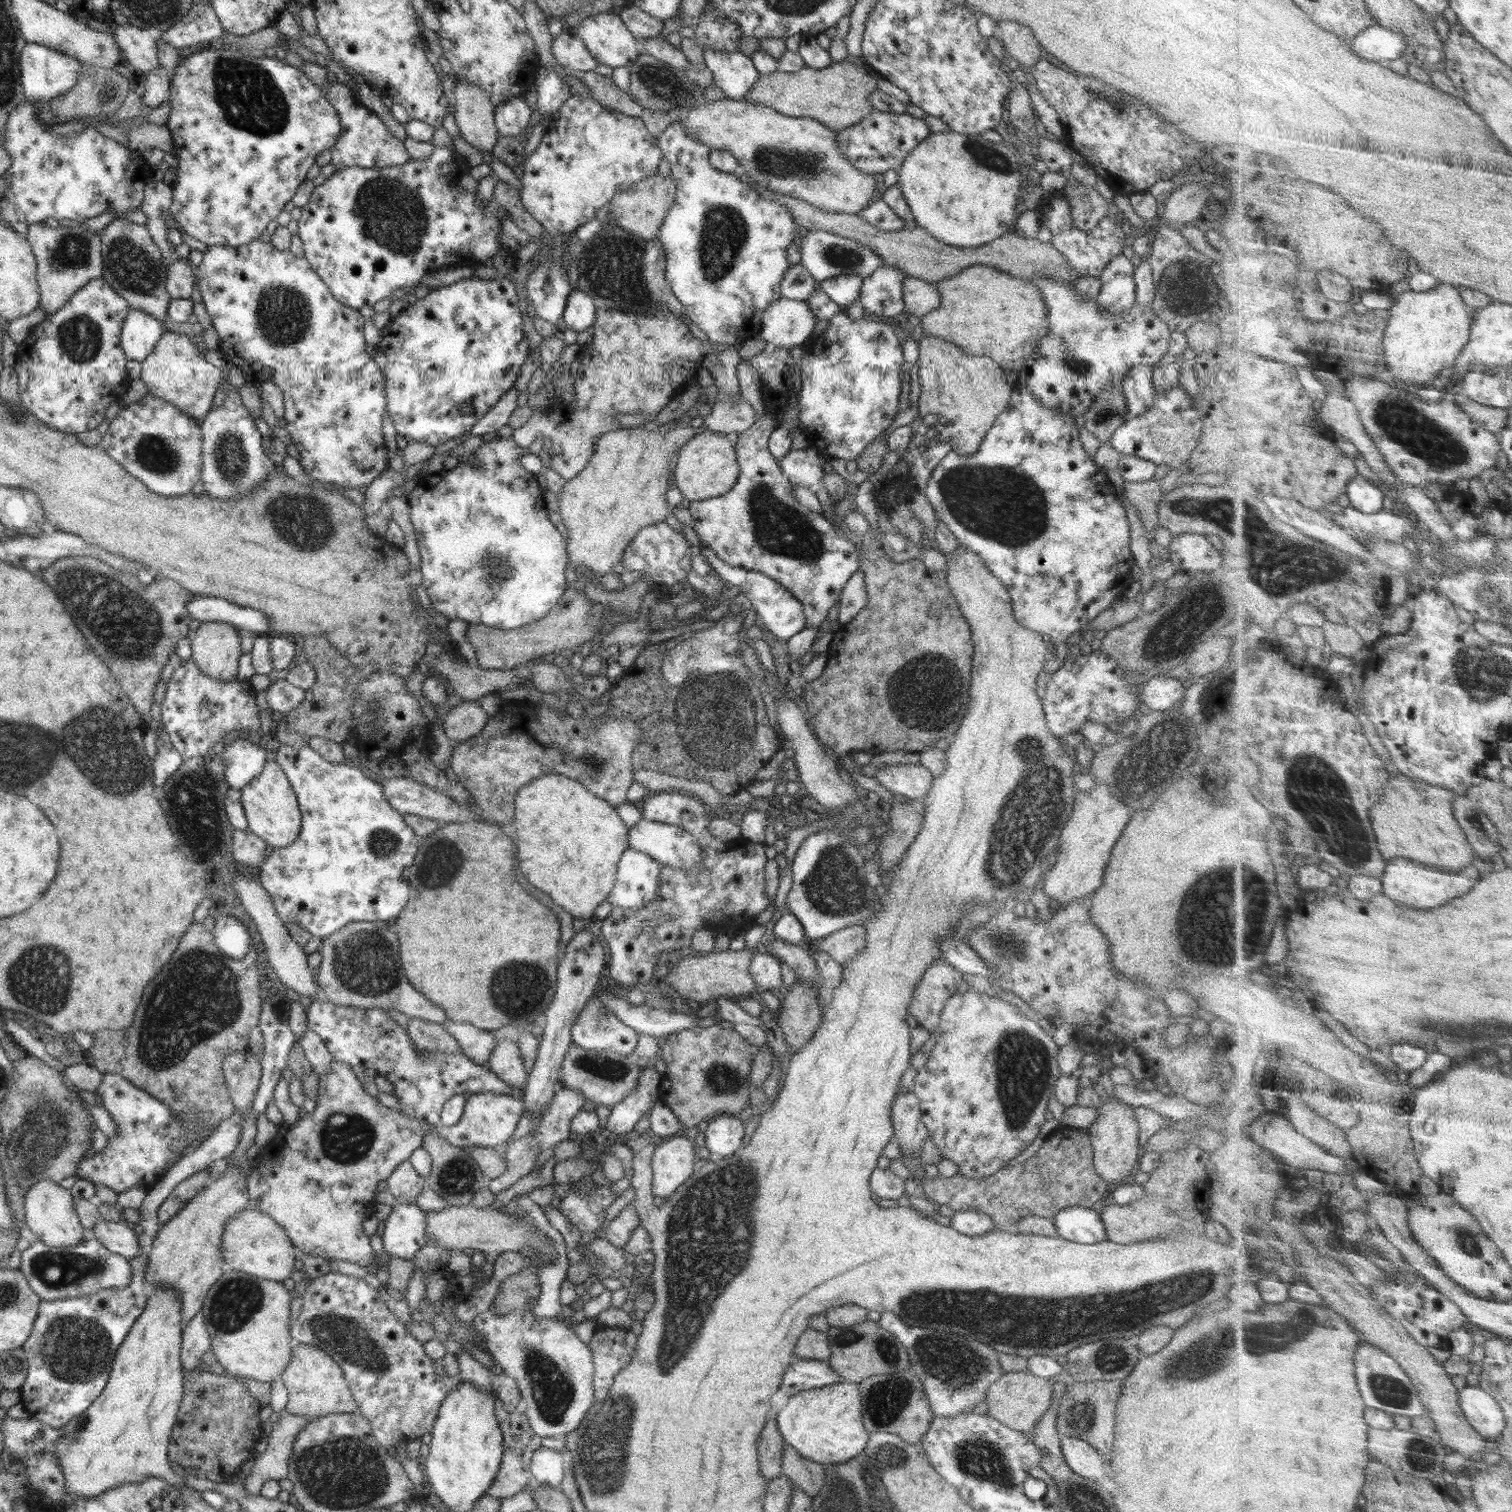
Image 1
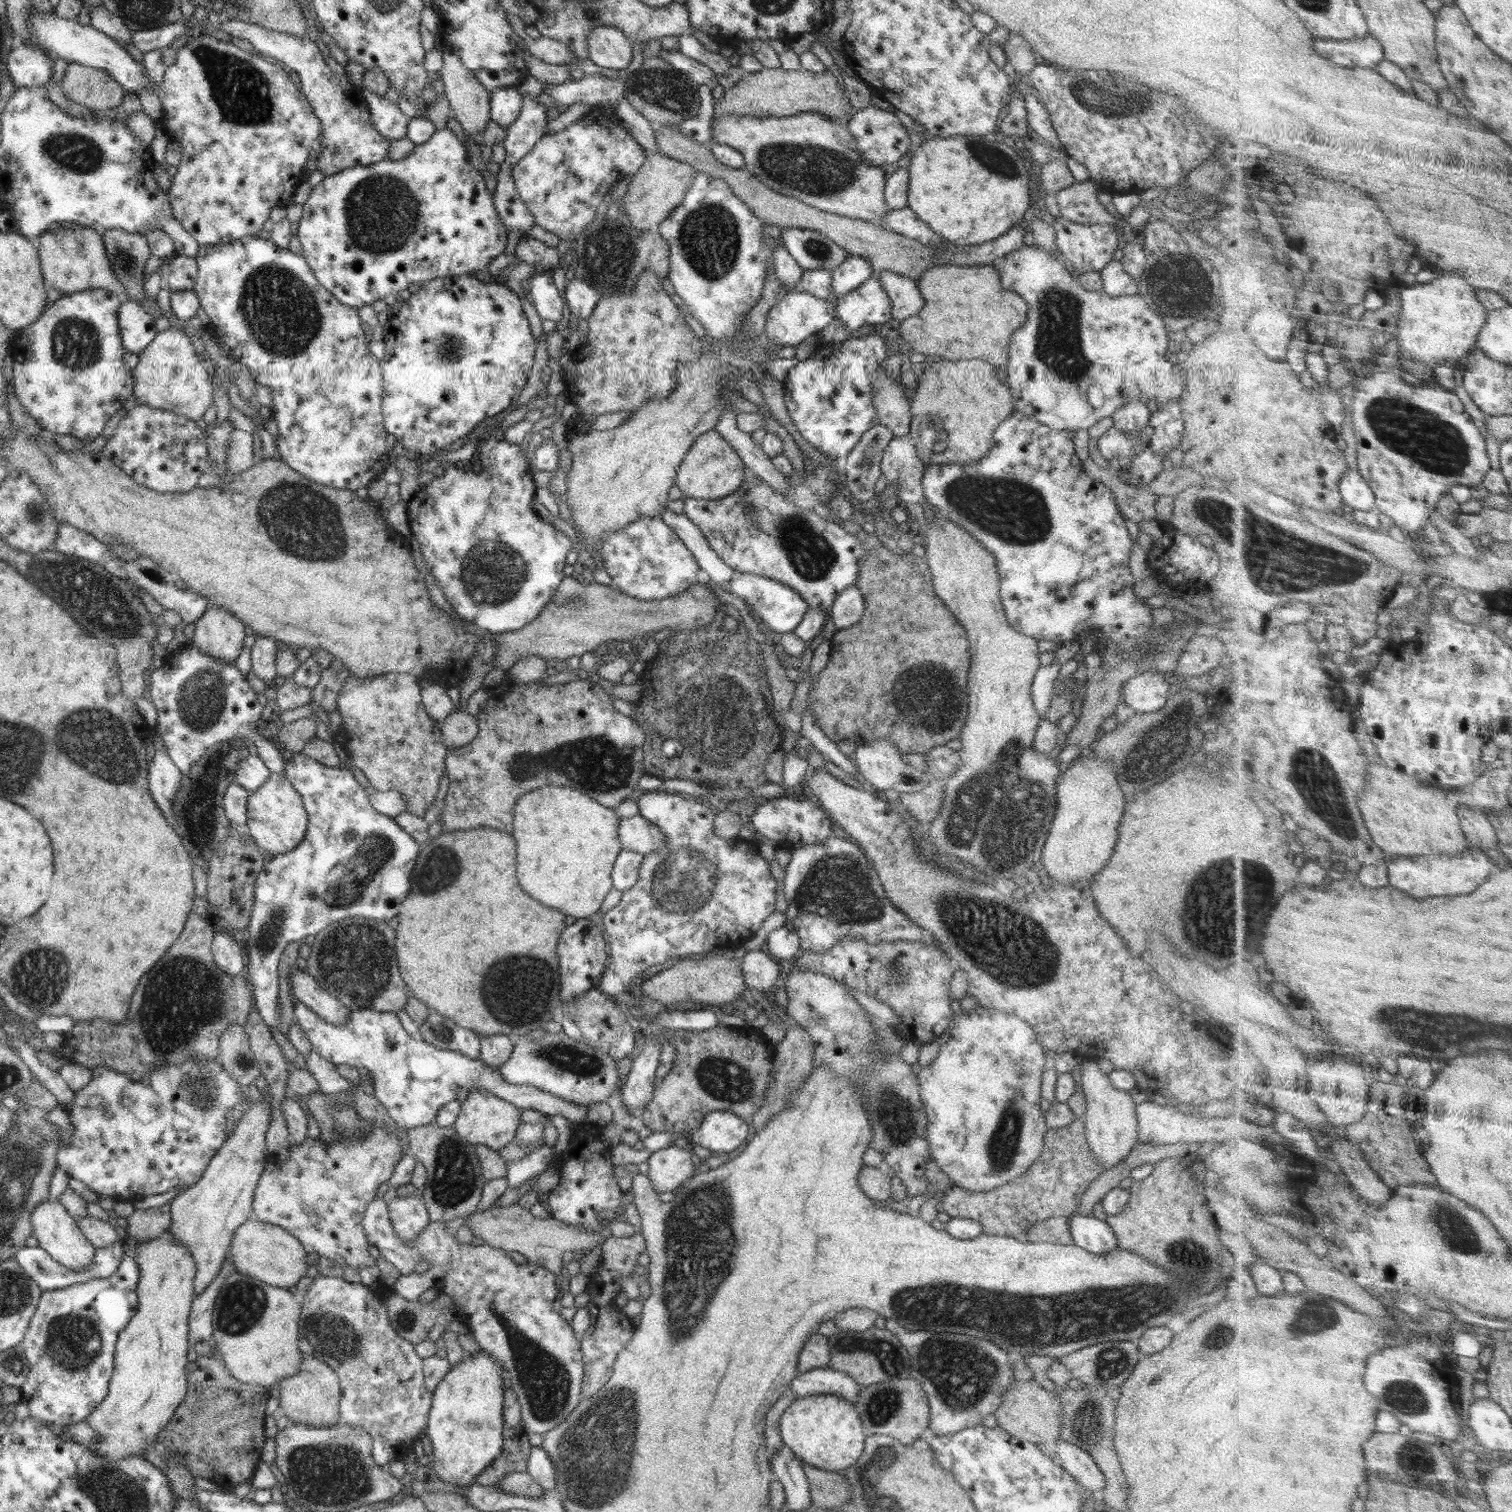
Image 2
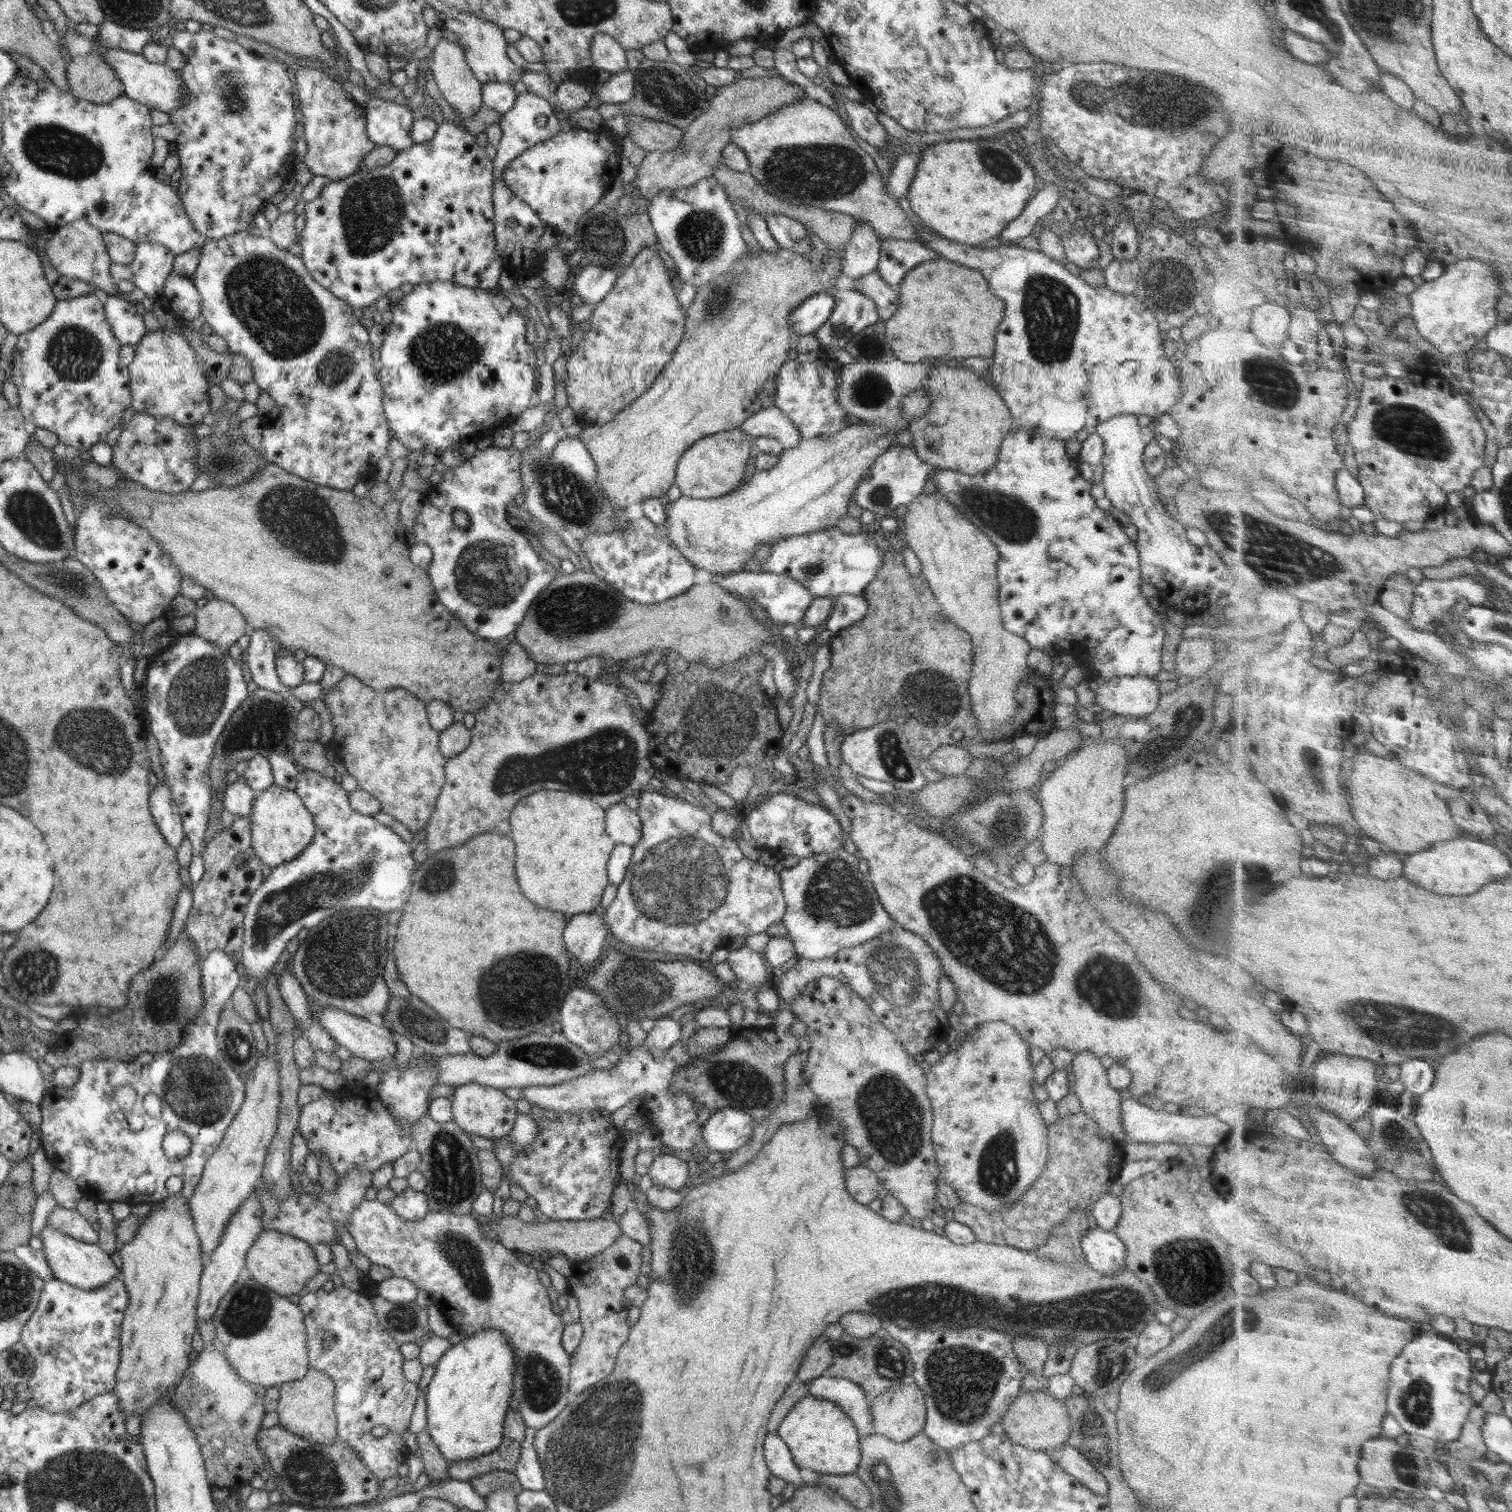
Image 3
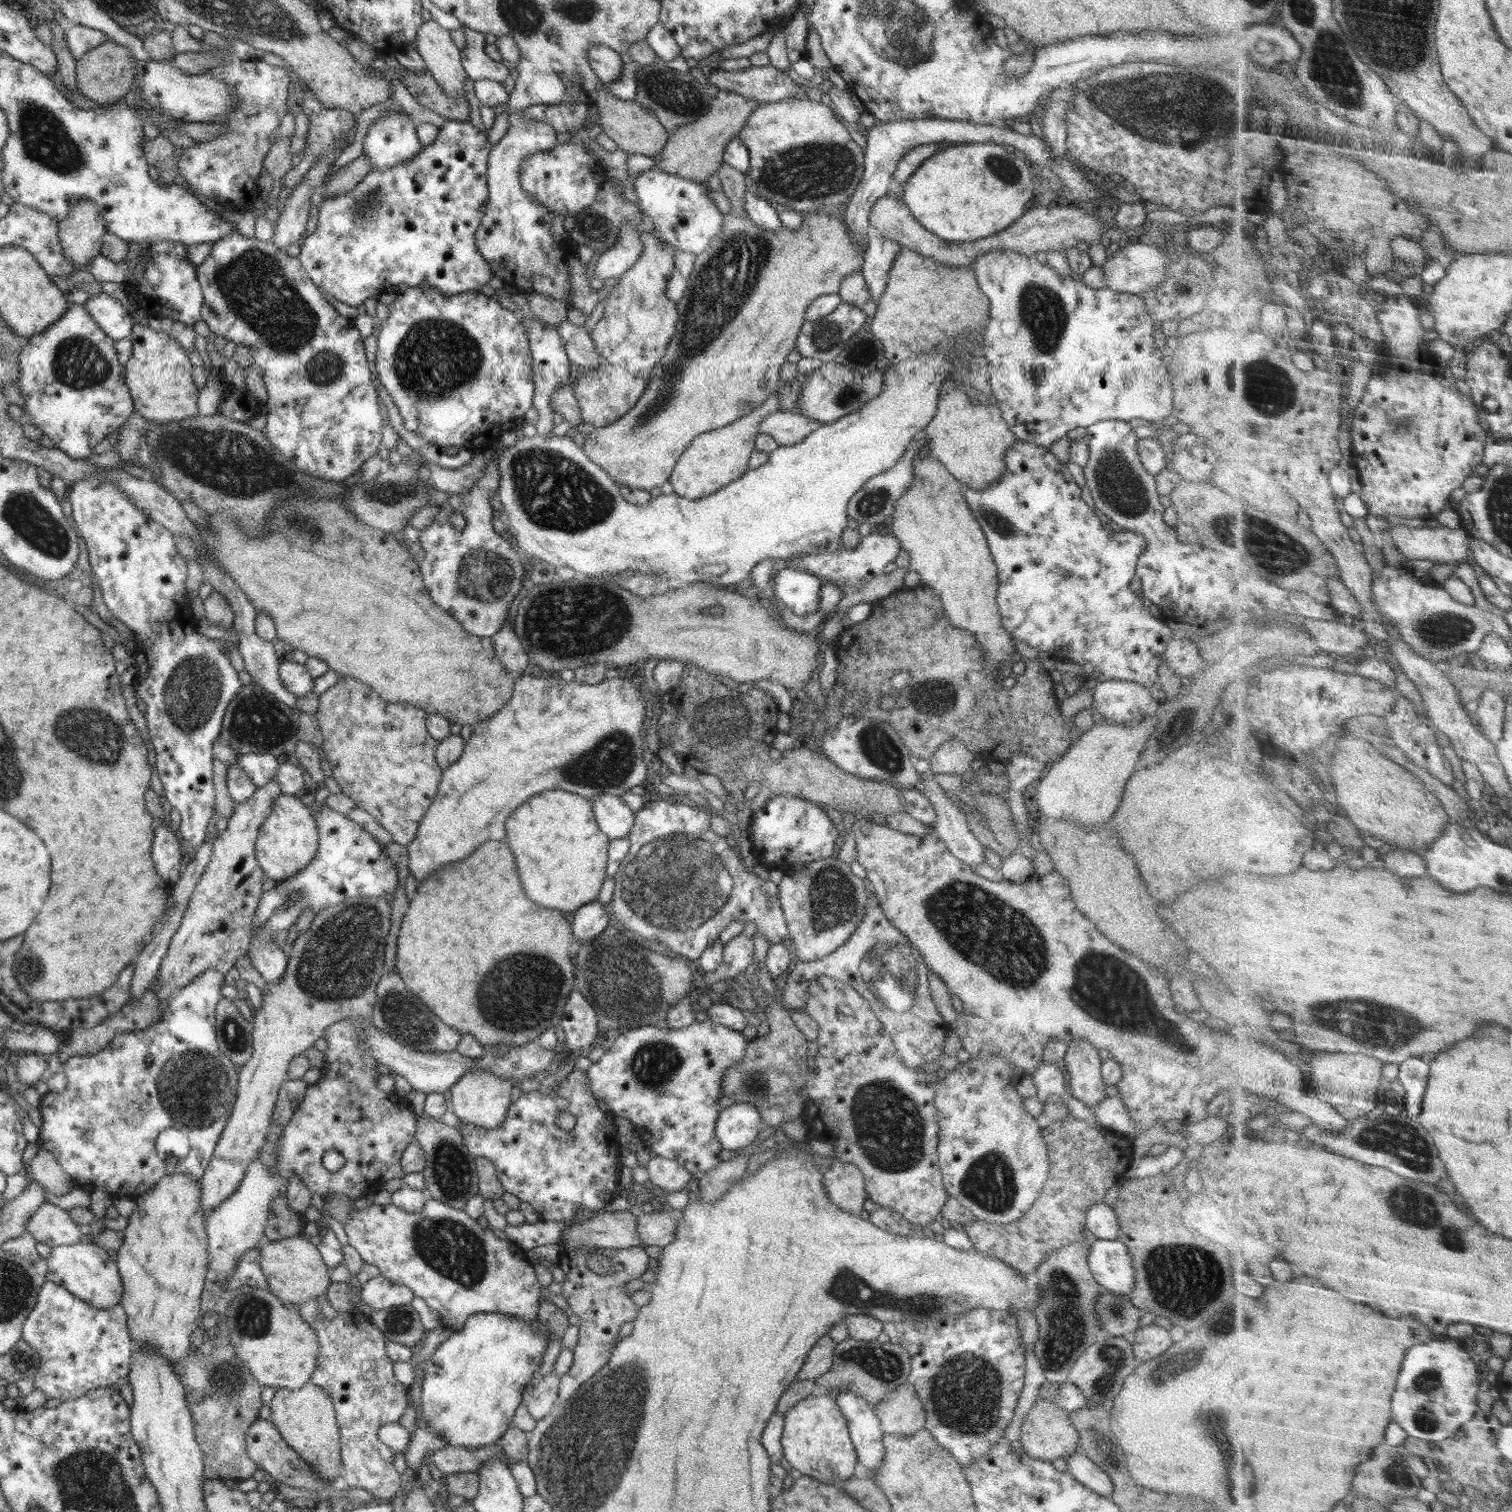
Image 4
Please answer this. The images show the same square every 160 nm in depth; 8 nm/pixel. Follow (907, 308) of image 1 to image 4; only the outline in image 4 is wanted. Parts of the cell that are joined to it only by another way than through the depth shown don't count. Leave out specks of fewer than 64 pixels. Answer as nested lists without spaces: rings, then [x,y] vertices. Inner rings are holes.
[[[861,270],[845,276],[840,283],[839,296],[841,303],[848,303],[864,311],[868,318],[876,314],[878,303],[872,299]]]

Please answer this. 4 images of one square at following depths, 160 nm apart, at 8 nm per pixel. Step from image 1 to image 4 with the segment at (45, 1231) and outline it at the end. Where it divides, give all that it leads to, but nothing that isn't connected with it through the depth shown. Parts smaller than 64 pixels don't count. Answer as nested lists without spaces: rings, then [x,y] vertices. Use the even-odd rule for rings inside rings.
[[[87,1239],[78,1244],[52,1246],[50,1257],[46,1259],[48,1281],[62,1284],[74,1296],[85,1300],[96,1308],[114,1308],[121,1302],[123,1284],[119,1270],[115,1264],[113,1253],[96,1246]]]

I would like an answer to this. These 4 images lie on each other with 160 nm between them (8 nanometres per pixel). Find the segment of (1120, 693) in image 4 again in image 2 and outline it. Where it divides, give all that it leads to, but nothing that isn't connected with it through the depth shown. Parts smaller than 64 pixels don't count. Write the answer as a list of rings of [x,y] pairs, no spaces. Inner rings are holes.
[[[1159,671],[1144,672],[1130,680],[1121,690],[1124,703],[1136,713],[1152,713],[1161,710],[1171,694],[1169,692],[1172,676]]]

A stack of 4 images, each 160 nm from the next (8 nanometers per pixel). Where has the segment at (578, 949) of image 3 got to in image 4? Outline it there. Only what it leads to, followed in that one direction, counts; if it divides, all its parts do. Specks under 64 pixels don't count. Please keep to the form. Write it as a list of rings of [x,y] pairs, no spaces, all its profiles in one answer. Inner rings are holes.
[[[594,900],[591,903],[583,904],[575,910],[572,920],[572,941],[574,944],[582,943],[582,940],[589,941],[590,938],[600,934],[608,928],[612,920],[609,909],[600,901]]]

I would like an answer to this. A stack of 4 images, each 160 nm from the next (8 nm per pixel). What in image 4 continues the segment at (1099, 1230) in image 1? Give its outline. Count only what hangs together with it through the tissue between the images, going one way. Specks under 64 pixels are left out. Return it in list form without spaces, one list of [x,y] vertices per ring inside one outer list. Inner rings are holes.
[[[1096,1239],[1088,1250],[1088,1264],[1103,1289],[1112,1294],[1130,1295],[1135,1285],[1132,1258],[1125,1244],[1116,1240]]]

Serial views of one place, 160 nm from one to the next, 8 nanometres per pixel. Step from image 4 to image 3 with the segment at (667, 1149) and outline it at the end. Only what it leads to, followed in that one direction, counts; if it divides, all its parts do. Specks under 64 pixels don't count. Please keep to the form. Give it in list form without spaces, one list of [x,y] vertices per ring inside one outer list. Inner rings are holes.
[[[735,1024],[724,1028],[704,1028],[697,1026],[697,1031],[689,1038],[686,1044],[675,1042],[666,1050],[653,1050],[647,1052],[647,1046],[636,1046],[632,1050],[626,1047],[619,1062],[610,1070],[595,1070],[584,1076],[561,1082],[552,1086],[528,1086],[522,1088],[521,1098],[526,1099],[530,1105],[540,1106],[547,1114],[550,1110],[555,1113],[576,1114],[582,1111],[608,1110],[613,1113],[618,1108],[628,1104],[632,1098],[641,1098],[640,1112],[650,1111],[652,1114],[652,1128],[658,1134],[661,1144],[670,1147],[673,1151],[694,1153],[695,1160],[699,1164],[706,1162],[710,1153],[704,1139],[702,1139],[702,1127],[698,1126],[698,1116],[693,1098],[682,1091],[671,1091],[671,1082],[674,1073],[685,1066],[691,1058],[703,1058],[711,1052],[716,1052],[735,1035],[739,1027]]]

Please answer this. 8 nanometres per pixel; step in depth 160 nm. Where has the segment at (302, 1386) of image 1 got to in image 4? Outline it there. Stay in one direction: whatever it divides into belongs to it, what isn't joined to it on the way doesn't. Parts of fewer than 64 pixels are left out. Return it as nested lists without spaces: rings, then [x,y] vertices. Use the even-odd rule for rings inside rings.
[[[310,1382],[298,1390],[277,1389],[269,1403],[269,1420],[279,1430],[288,1446],[295,1450],[325,1482],[341,1485],[341,1444],[334,1404],[328,1393]]]

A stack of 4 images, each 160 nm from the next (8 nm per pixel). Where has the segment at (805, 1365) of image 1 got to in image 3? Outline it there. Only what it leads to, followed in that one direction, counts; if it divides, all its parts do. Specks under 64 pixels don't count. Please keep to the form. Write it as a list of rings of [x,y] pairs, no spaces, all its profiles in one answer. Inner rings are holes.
[[[822,1375],[808,1382],[809,1395],[836,1403],[855,1424],[858,1434],[866,1437],[873,1433],[869,1397],[859,1384],[844,1378]]]

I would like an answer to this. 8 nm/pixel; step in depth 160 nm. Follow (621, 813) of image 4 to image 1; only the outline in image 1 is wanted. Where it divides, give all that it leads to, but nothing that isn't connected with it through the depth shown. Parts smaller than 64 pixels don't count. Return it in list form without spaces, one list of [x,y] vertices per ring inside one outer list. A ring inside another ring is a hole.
[[[643,816],[636,826],[629,828],[627,839],[630,849],[648,854],[662,865],[667,864],[680,870],[684,869],[688,873],[695,872],[696,869],[702,871],[705,867],[703,866],[703,848],[691,833],[681,826],[648,820]]]

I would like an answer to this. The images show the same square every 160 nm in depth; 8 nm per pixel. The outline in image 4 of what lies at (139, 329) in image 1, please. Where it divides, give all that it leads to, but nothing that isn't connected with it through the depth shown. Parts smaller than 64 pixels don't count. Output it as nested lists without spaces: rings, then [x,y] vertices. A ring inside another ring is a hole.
[[[108,294],[90,298],[84,305],[92,320],[113,340],[129,338],[133,331],[132,316],[124,305]]]

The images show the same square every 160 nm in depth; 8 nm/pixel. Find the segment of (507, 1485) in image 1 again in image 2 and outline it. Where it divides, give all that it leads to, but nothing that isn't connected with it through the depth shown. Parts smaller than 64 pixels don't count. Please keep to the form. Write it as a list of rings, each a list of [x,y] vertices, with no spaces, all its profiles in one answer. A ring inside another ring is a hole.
[[[522,1423],[514,1428],[504,1427],[502,1452],[496,1457],[496,1460],[492,1460],[492,1464],[489,1464],[485,1470],[475,1478],[475,1483],[480,1486],[497,1488],[499,1480],[503,1479],[507,1474],[514,1471],[526,1471],[527,1460],[532,1447],[530,1441],[528,1441],[528,1435],[526,1435],[526,1430],[522,1426]]]

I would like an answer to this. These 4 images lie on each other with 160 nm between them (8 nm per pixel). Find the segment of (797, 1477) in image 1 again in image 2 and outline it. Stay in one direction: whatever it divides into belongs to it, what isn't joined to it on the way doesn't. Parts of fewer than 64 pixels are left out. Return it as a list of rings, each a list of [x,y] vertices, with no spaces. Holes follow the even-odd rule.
[[[804,1462],[801,1465],[814,1506],[838,1510],[850,1500],[851,1486],[844,1473],[822,1470]]]

